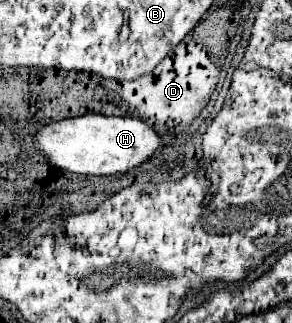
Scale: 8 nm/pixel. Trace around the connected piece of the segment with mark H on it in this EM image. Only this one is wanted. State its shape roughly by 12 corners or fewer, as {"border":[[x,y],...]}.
{"border":[[82,115],[42,127],[60,169],[116,175],[162,151],[134,117]]}

